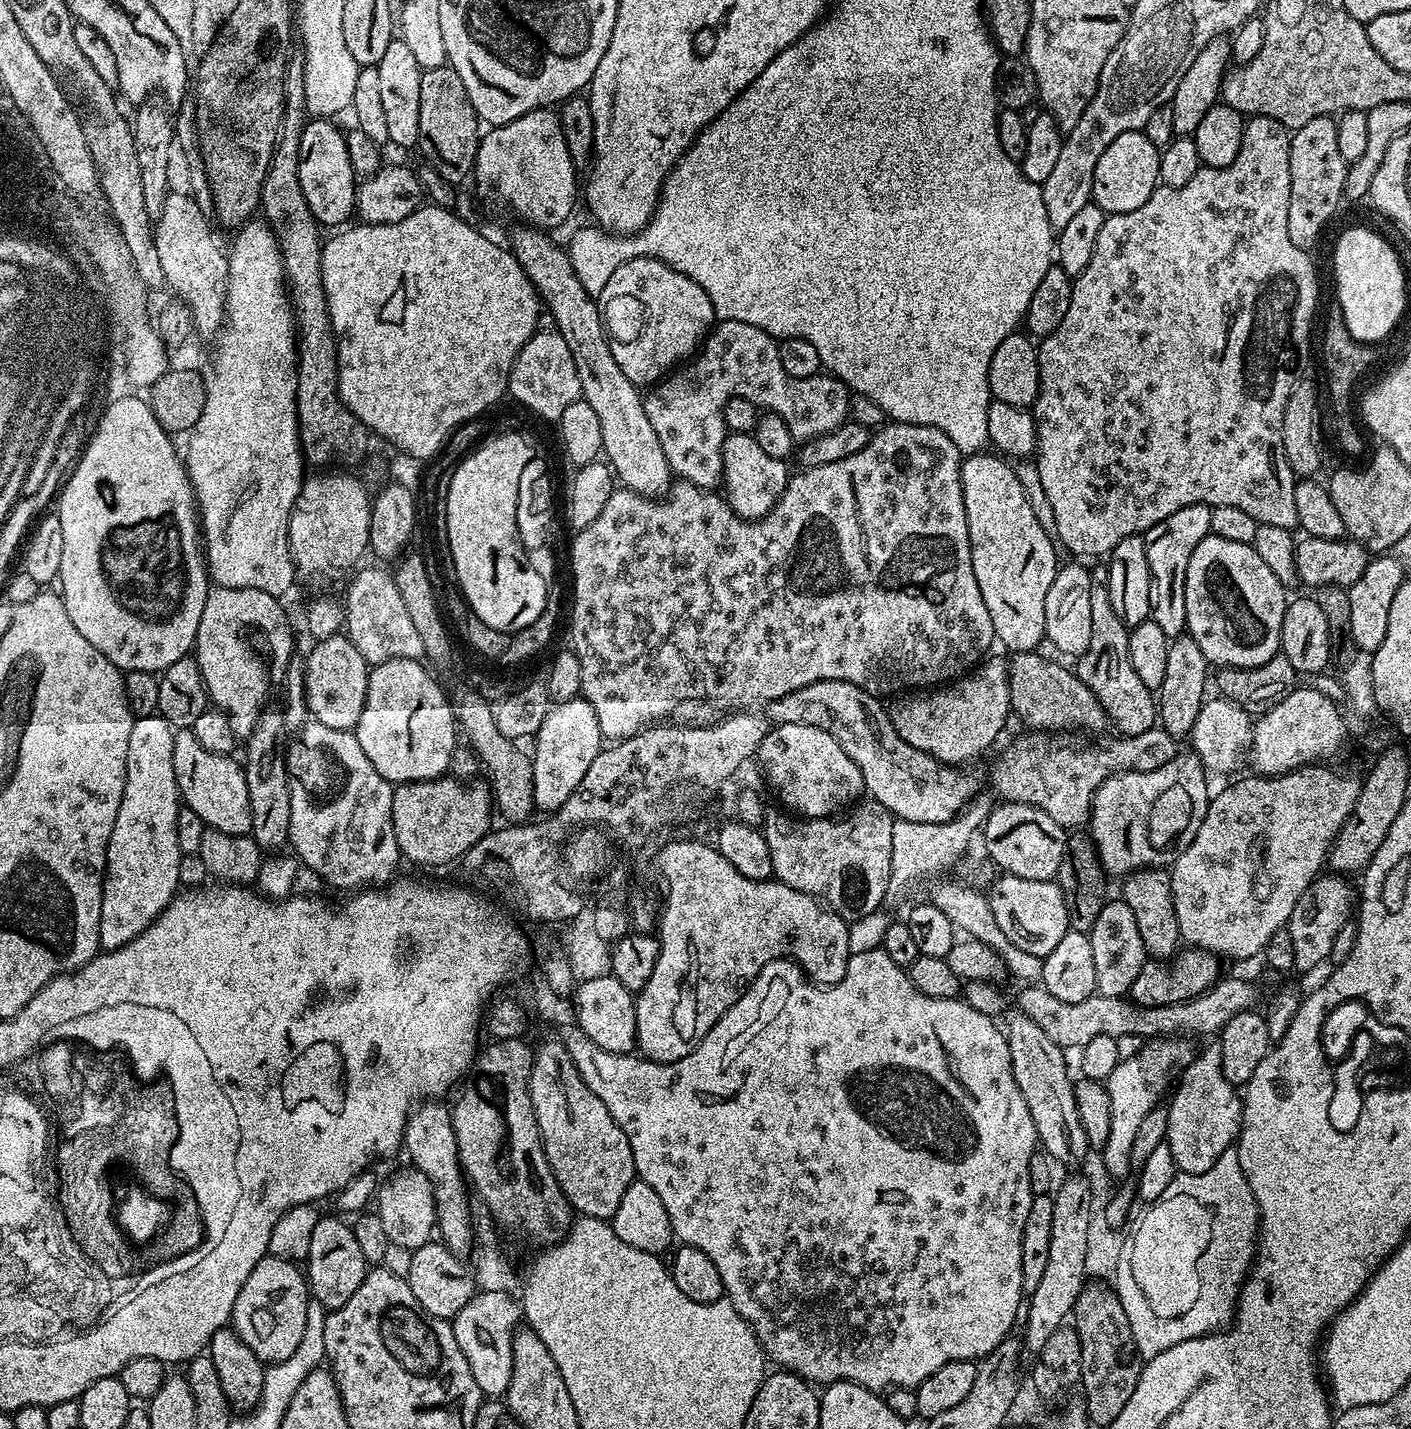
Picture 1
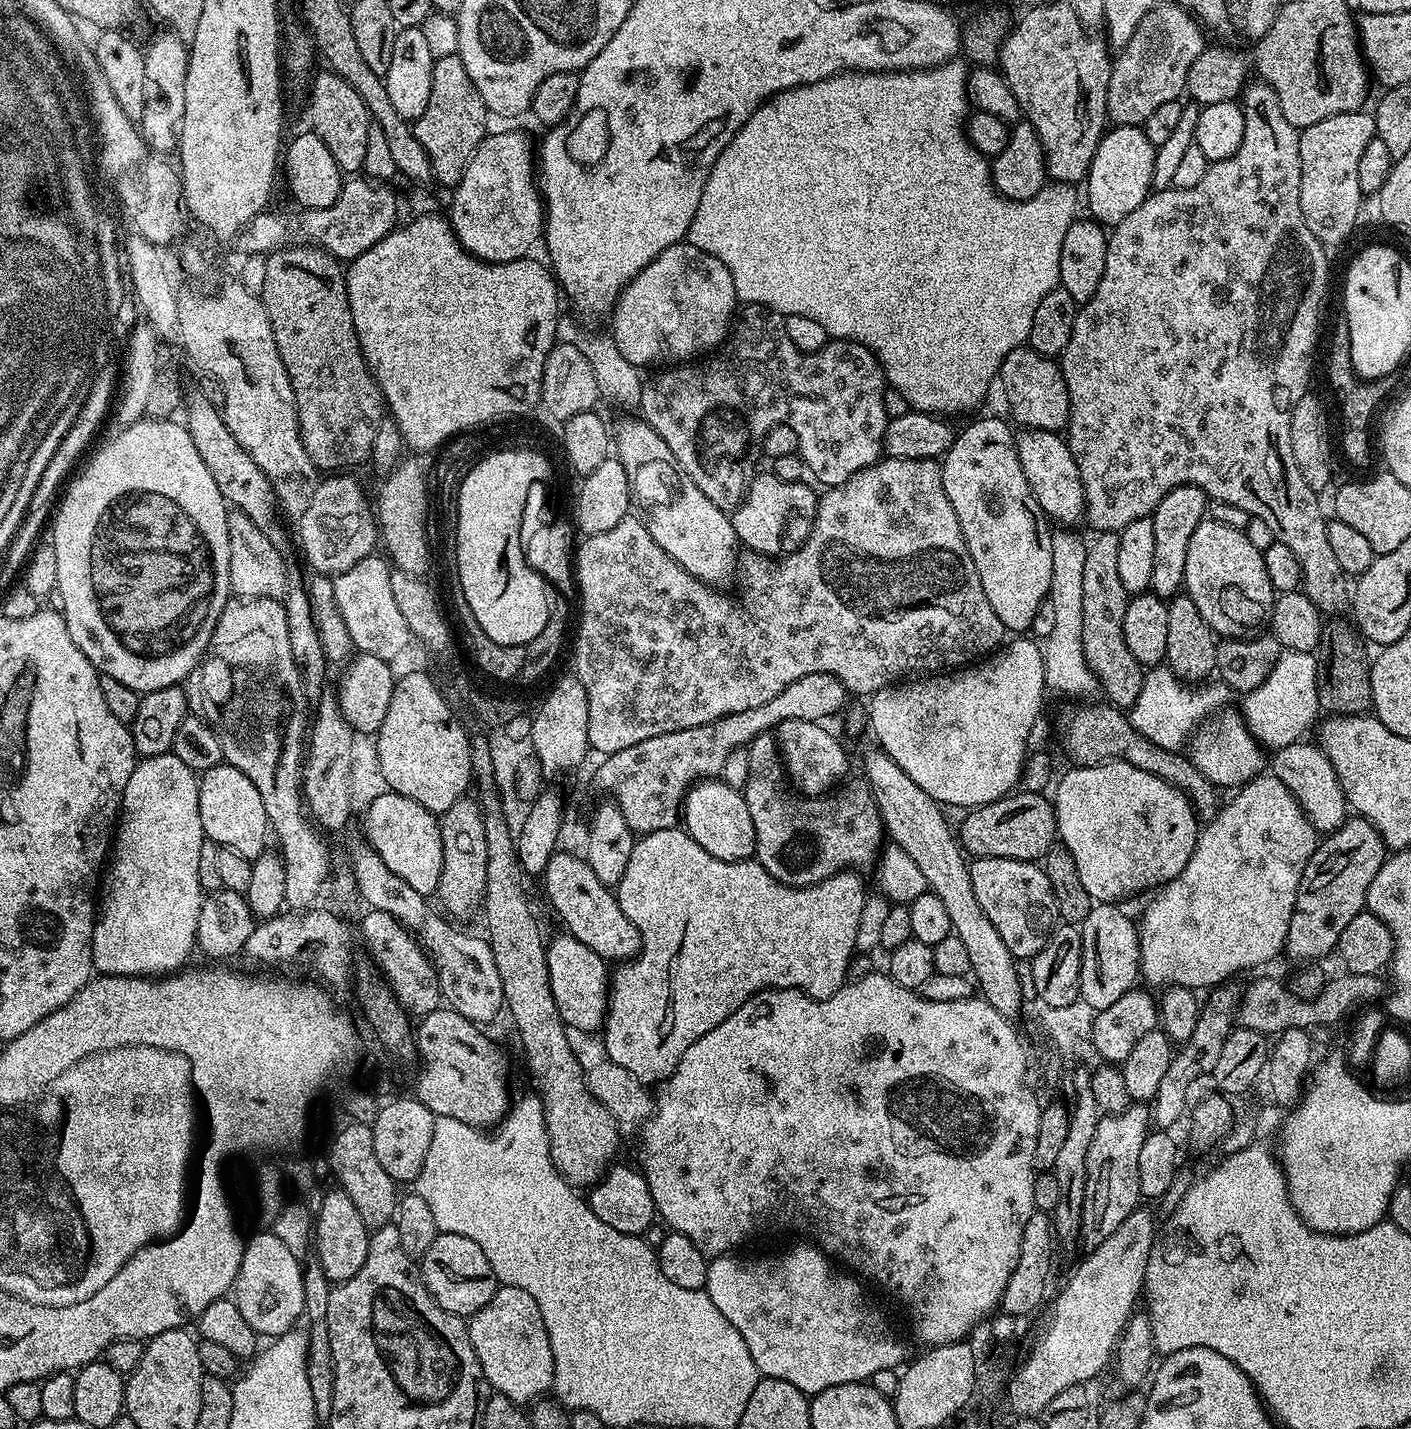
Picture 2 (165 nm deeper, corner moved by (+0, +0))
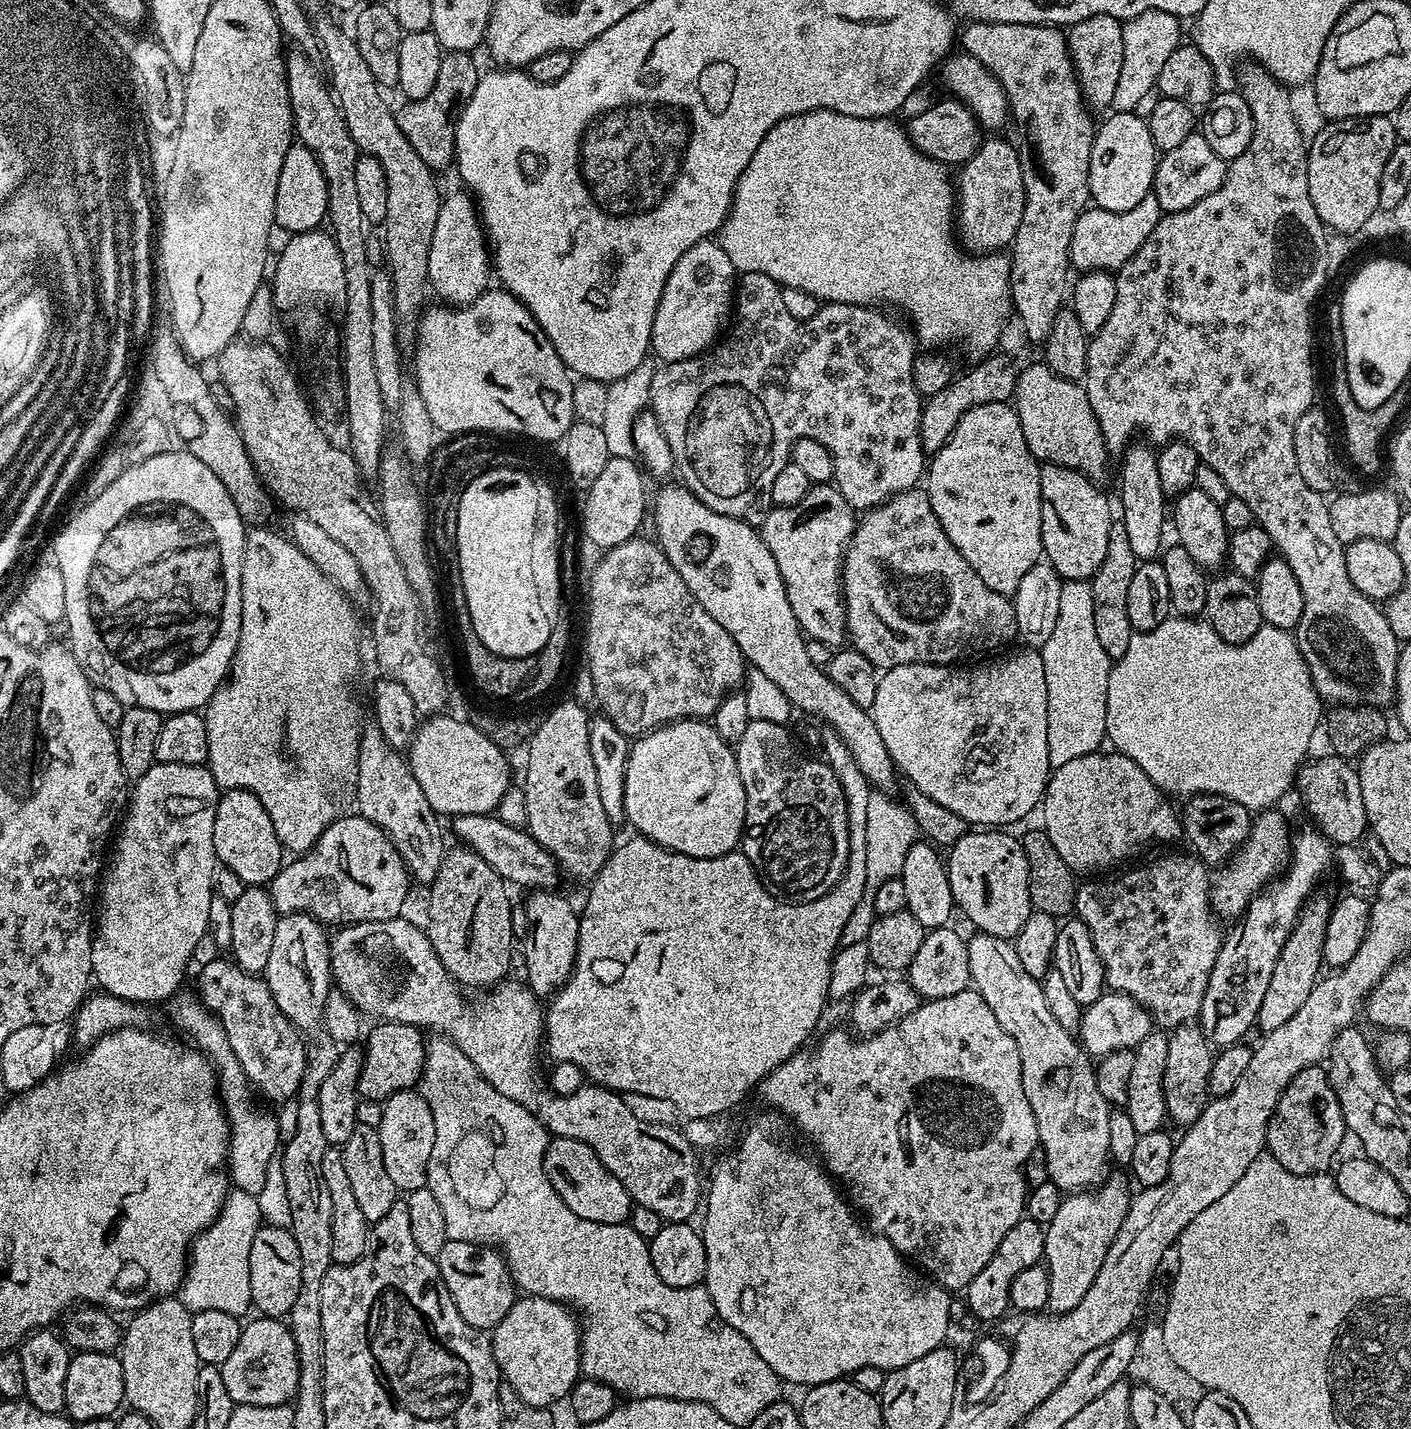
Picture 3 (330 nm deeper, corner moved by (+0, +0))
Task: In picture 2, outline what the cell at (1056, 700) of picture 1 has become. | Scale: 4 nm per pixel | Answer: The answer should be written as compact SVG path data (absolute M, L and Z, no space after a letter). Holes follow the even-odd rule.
M1096 702L1081 703L1084 704L1081 708L1070 709L1068 716L1064 716L1060 720L1063 725L1060 730L1060 740L1064 743L1064 752L1072 759L1073 765L1083 766L1086 764L1103 764L1106 760L1125 760L1130 762L1130 766L1134 766L1138 770L1146 770L1146 774L1154 774L1165 780L1170 786L1182 790L1182 794L1186 794L1186 798L1196 809L1196 815L1201 821L1211 820L1220 811L1222 807L1221 789L1212 784L1210 778L1206 778L1206 774L1202 774L1202 770L1198 770L1198 766L1194 766L1194 762L1188 759L1187 755L1181 754L1179 751L1170 752L1160 746L1154 746L1154 742L1150 742L1148 738L1138 734L1138 730L1132 725L1131 719L1121 709L1107 702L1092 703Z

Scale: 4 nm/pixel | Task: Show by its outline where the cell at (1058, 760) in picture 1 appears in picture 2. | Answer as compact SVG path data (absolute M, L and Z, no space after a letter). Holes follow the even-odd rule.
M1221 710L1209 716L1192 733L1186 745L1186 755L1198 770L1202 770L1202 774L1206 774L1206 778L1210 778L1212 784L1224 790L1236 790L1265 771L1266 752L1244 723L1243 715L1239 711L1228 711Z

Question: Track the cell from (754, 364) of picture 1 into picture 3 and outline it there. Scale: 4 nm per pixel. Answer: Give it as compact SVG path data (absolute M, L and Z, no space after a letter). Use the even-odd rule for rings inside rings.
M745 272L739 277L738 291L734 296L734 312L737 317L740 315L740 325L728 337L725 335L711 350L688 360L673 360L660 366L664 368L652 372L648 403L651 412L658 418L658 426L662 426L662 434L666 434L666 442L670 442L670 450L676 459L676 468L678 476L680 472L679 479L683 487L691 490L702 503L718 514L744 520L753 526L759 525L764 518L770 486L774 486L774 477L778 470L782 470L782 466L790 463L792 443L802 438L814 438L814 442L822 442L822 446L826 446L832 459L834 487L842 494L842 498L846 498L853 510L877 508L894 494L915 488L921 483L926 472L926 453L920 441L922 397L914 386L912 377L912 365L918 359L918 344L913 333L903 323L900 325L898 321L891 320L887 311L866 304L825 303L816 311L814 318L790 318L774 278L766 278L766 274L757 272Z

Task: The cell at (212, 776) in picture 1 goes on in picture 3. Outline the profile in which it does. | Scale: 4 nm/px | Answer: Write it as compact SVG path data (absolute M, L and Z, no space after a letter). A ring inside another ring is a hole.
M241 788L227 789L216 803L214 814L214 850L223 867L234 870L245 886L268 886L280 873L282 845L274 834L274 822L266 814L266 806L252 792Z

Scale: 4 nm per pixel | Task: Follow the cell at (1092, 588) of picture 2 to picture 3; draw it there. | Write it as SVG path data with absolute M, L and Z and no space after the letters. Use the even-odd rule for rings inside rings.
M1114 522L1110 526L1106 558L1102 558L1102 566L1098 566L1090 581L1094 590L1094 626L1098 633L1098 642L1102 642L1102 650L1106 650L1106 654L1114 662L1126 654L1126 646L1130 646L1130 638L1134 635L1130 618L1126 614L1126 594L1130 590L1130 581L1134 579L1137 563L1126 534L1126 526L1122 522Z

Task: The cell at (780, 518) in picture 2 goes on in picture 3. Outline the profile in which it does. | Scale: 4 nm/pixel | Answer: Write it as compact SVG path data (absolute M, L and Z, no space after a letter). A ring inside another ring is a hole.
M827 483L813 484L808 489L806 498L802 498L802 502L794 506L769 507L758 528L770 554L774 554L774 562L778 562L778 570L786 586L786 598L790 598L790 610L794 610L798 626L809 641L829 644L829 649L832 650L839 649L846 640L842 565L857 523L857 513L846 502L846 498L842 498L842 494L831 483Z

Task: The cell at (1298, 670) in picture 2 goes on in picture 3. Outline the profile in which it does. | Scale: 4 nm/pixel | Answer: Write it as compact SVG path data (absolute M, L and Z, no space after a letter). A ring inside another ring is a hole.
M1173 615L1158 626L1154 626L1154 630L1136 632L1130 638L1130 646L1126 646L1126 654L1113 663L1106 690L1106 730L1108 731L1106 740L1120 755L1138 762L1138 766L1146 770L1150 782L1158 785L1161 792L1165 794L1187 798L1209 792L1230 798L1250 810L1268 810L1279 805L1276 803L1288 791L1293 791L1296 773L1309 755L1308 747L1316 736L1316 727L1319 724L1321 727L1322 724L1320 708L1322 709L1320 695L1316 692L1310 670L1298 650L1296 637L1289 629L1275 628L1263 623L1258 634L1254 634L1254 638L1250 638L1245 644L1228 644L1222 638L1218 638L1218 634L1207 619Z

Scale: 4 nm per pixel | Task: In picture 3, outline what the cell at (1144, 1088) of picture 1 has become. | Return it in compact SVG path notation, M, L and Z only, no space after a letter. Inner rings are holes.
M1111 1176L1095 1191L1076 1190L1065 1195L1058 1206L1058 1214L1054 1214L1052 1223L1044 1229L1043 1263L1049 1276L1046 1307L1049 1313L1074 1310L1074 1306L1086 1298L1086 1290L1094 1286L1094 1278L1098 1278L1098 1270L1102 1270L1102 1262L1106 1262L1106 1254L1132 1205L1132 1196L1128 1192L1129 1181L1124 1181L1120 1176Z

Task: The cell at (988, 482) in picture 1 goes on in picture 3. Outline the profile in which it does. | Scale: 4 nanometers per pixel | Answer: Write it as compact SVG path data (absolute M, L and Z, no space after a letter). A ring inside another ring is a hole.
M1011 403L974 406L958 422L952 437L931 457L926 468L926 491L946 538L970 562L970 566L998 594L1011 597L1026 572L1041 563L1042 502L1040 501L1040 469L1036 456L1030 454L1026 438L1022 438L1022 426Z

